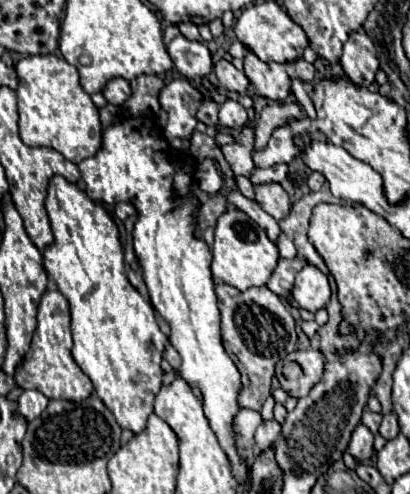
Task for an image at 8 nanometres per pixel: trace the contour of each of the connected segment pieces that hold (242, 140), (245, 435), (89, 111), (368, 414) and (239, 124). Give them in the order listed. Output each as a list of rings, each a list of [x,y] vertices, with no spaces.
[[[243,128],[237,136],[237,144],[227,144],[221,146],[221,152],[227,160],[227,164],[231,166],[231,170],[235,174],[243,174],[249,176],[249,172],[255,168],[251,152],[253,152],[253,130],[251,128]]]
[[[241,408],[239,414],[235,416],[235,432],[237,432],[237,448],[239,448],[239,454],[251,462],[257,454],[255,450],[255,442],[253,442],[253,432],[255,428],[263,422],[261,414],[255,412],[255,410],[249,410],[249,408]]]
[[[47,54],[27,56],[15,64],[15,70],[19,76],[17,106],[21,140],[33,148],[57,150],[75,164],[95,156],[101,148],[99,110],[91,96],[81,88],[77,68],[55,54]]]
[[[365,410],[361,422],[363,422],[363,424],[365,424],[373,434],[377,434],[379,424],[381,424],[381,414],[375,414],[375,412],[371,412],[371,410]]]
[[[225,100],[219,108],[219,122],[221,126],[229,128],[229,130],[241,130],[247,124],[247,110],[235,102],[235,100]]]

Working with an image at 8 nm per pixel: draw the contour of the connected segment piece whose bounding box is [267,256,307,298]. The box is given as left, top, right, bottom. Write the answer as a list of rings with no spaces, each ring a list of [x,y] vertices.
[[[299,256],[291,258],[291,260],[281,258],[279,264],[277,264],[277,268],[275,268],[275,272],[273,272],[273,276],[271,276],[269,282],[267,282],[267,288],[269,288],[271,292],[275,292],[277,296],[281,296],[281,298],[289,296],[291,290],[293,290],[295,276],[297,276],[297,272],[299,272],[305,264],[307,264],[307,262],[305,262],[303,258],[299,258]]]

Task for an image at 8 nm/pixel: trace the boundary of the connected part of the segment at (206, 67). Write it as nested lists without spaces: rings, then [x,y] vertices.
[[[183,34],[175,36],[169,44],[167,44],[167,52],[173,58],[177,70],[189,78],[203,78],[211,72],[213,62],[211,62],[211,54],[209,48],[203,42],[197,40],[187,40]]]

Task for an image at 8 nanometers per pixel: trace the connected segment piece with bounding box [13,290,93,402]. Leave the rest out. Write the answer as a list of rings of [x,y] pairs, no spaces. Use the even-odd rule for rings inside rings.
[[[45,292],[39,302],[37,312],[37,330],[33,334],[31,352],[23,358],[23,362],[15,368],[15,382],[21,388],[33,388],[43,392],[49,400],[71,400],[81,402],[91,396],[93,384],[91,380],[81,372],[81,368],[75,364],[71,356],[73,348],[73,336],[71,336],[71,312],[69,302],[61,292]]]

